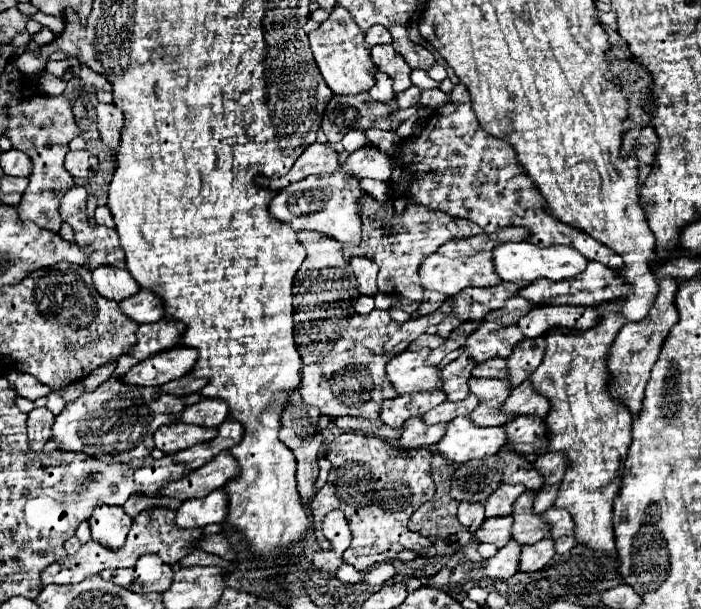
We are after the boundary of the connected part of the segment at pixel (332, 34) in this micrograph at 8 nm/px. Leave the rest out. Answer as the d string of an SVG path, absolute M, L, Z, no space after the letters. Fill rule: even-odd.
M335 7L331 17L319 25L319 29L309 33L311 51L315 55L315 63L327 83L327 87L335 95L357 95L369 91L375 85L375 65L369 57L369 45L365 43L365 35L359 25L353 21L347 9Z

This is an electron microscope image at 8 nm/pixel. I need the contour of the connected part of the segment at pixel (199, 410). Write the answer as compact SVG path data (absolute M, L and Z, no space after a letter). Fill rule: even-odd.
M201 399L195 405L185 407L181 421L205 425L205 427L219 427L229 415L229 405L221 399Z

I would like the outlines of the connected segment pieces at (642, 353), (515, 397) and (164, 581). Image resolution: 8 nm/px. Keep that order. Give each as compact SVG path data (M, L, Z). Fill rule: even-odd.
M661 277L659 279L659 295L649 311L649 315L643 321L630 322L619 331L617 339L613 341L613 347L609 349L607 357L607 369L609 369L609 393L617 401L621 401L631 415L637 415L641 411L641 397L645 391L645 385L649 381L651 367L659 359L659 351L671 331L671 327L679 321L679 313L675 307L675 295L677 295L677 279L675 277Z
M527 379L525 383L521 383L519 387L515 387L511 391L511 395L505 401L503 413L511 413L511 415L537 415L537 417L545 417L549 413L549 399L541 393L537 393L531 385L531 381Z
M145 555L137 561L137 567L129 569L107 569L99 573L105 581L113 581L125 589L131 589L133 593L151 593L171 587L173 583L173 569L171 565L163 563L159 557Z

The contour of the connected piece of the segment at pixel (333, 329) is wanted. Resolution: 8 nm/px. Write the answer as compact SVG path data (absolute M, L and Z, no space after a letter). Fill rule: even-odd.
M327 241L327 247L321 247L321 253L317 253L317 255L309 255L303 261L301 269L297 271L297 275L295 275L295 287L293 287L294 322L329 319L329 321L317 323L315 327L311 327L311 331L319 333L319 337L321 337L321 341L315 341L315 343L335 341L337 333L343 329L343 325L345 325L347 319L332 318L342 318L352 315L355 312L355 301L351 301L351 299L357 299L357 297L359 297L357 279L355 279L353 271L349 269L349 261L343 257L343 245L339 241ZM341 303L344 304L340 306ZM305 309L313 310L305 311Z

